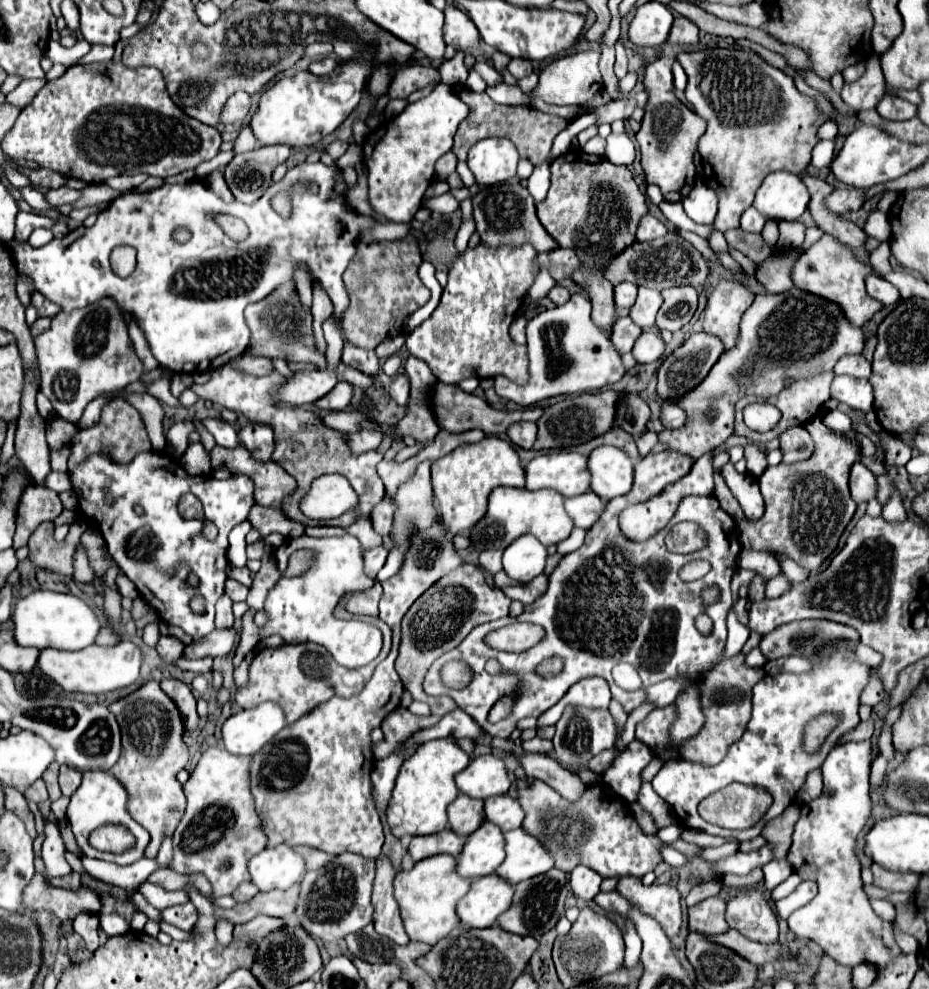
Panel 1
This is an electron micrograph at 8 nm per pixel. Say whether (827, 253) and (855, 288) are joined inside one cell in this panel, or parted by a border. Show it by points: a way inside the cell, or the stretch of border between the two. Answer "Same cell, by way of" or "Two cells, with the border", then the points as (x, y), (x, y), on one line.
Same cell, by way of (853, 268)

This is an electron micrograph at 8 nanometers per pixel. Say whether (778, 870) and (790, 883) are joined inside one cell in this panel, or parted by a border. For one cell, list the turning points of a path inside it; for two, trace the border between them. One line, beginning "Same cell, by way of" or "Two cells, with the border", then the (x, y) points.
Two cells, with the border (769, 893), (773, 891), (773, 889), (775, 889), (777, 885), (780, 885), (783, 881), (785, 881), (787, 877), (790, 877), (794, 872)

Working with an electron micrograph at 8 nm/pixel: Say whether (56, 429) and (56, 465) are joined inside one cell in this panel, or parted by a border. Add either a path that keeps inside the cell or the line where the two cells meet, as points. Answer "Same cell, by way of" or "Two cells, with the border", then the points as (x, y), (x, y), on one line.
Two cells, with the border (50, 449), (61, 448), (63, 445), (69, 444), (73, 441)

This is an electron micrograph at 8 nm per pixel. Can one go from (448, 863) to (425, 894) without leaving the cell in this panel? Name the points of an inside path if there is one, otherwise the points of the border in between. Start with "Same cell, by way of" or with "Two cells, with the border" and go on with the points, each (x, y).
Same cell, by way of (437, 879)

